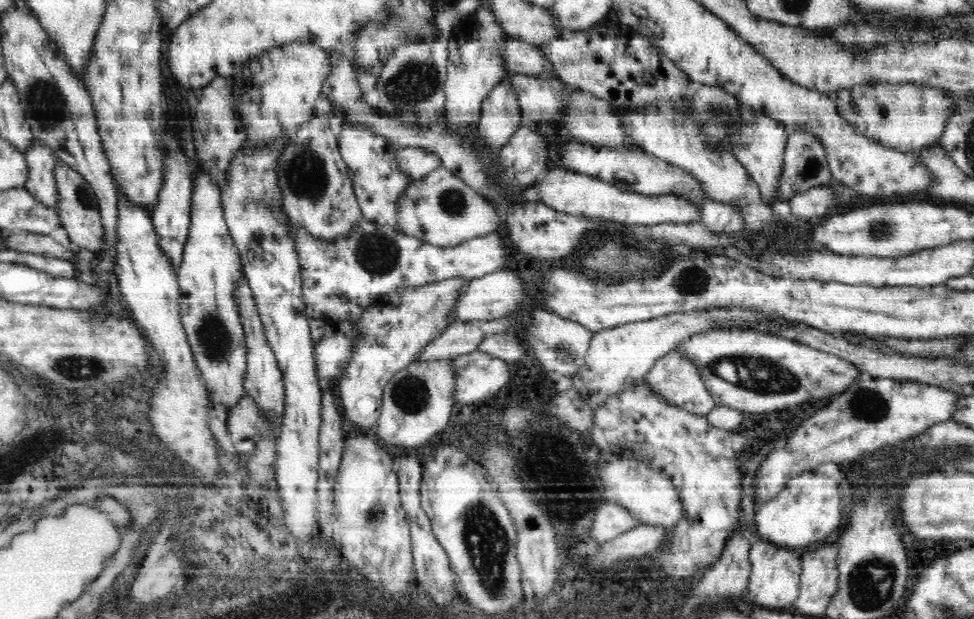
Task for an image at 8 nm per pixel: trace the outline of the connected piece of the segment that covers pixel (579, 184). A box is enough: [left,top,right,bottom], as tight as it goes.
[536,169,701,225]

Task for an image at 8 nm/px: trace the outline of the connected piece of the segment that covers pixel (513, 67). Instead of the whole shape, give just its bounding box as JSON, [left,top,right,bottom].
[501,38,556,77]

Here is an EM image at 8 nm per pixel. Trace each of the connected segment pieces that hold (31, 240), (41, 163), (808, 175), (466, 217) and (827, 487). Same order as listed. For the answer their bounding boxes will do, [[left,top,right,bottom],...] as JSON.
[[6,232,75,260],[26,139,58,208],[778,128,833,204],[397,165,500,247],[756,470,845,550]]

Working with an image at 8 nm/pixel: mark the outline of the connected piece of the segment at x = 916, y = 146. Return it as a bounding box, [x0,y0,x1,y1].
[826,82,957,155]

